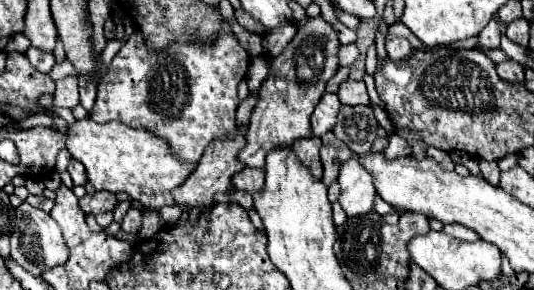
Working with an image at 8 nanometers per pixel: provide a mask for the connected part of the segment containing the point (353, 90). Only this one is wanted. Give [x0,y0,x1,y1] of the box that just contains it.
[337,79,369,105]

